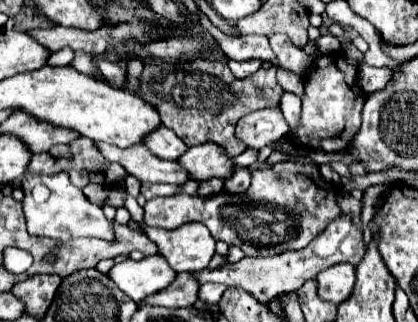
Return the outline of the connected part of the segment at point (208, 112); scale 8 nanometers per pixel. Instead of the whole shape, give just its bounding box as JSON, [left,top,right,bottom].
[140,59,284,157]

